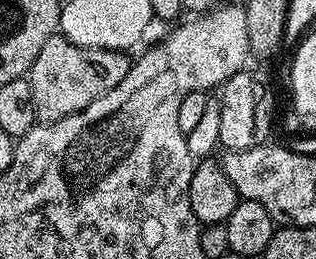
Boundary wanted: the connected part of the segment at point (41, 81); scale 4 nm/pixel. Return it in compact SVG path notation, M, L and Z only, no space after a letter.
M60 32L52 34L47 44L39 48L39 56L35 56L35 64L31 64L27 75L38 123L71 116L87 108L87 104L99 100L99 96L111 92L111 88L115 88L115 84L127 76L131 65L129 57L128 53L120 50L83 48L79 44L71 44L71 40L67 40Z

